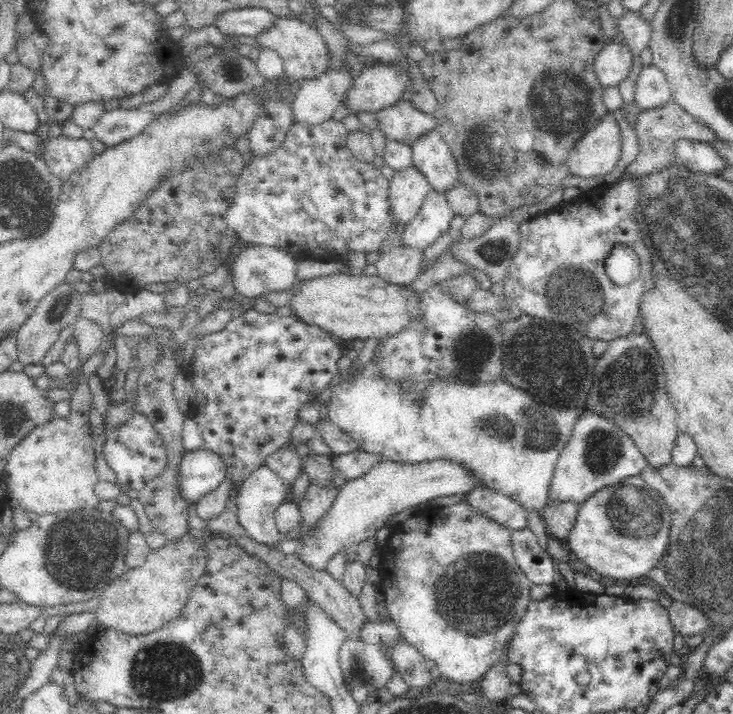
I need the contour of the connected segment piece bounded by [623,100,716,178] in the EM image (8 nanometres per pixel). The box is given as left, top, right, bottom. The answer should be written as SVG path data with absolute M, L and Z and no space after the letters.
M672 100L660 108L643 110L639 114L634 130L640 145L640 153L623 173L626 178L630 175L636 177L648 176L651 173L660 173L670 168L672 162L676 159L674 156L674 142L678 142L678 140L683 139L702 143L716 140L716 135L707 126L694 120Z

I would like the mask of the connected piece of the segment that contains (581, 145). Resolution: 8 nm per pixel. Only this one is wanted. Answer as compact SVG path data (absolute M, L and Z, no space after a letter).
M614 114L602 115L567 153L572 176L596 178L610 174L620 159L622 130Z

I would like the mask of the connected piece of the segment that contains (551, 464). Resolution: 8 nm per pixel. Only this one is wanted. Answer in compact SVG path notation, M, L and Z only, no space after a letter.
M377 341L374 356L361 369L352 373L353 377L349 381L342 380L332 387L327 406L329 421L347 434L357 448L379 454L381 461L422 464L445 460L466 469L468 475L476 478L478 486L508 497L526 513L541 514L549 500L556 462L582 410L541 404L535 396L516 390L504 379L468 383L456 377L436 377L431 380L434 383L427 384L421 395L412 395L400 383L380 375L376 352L382 348L384 343Z

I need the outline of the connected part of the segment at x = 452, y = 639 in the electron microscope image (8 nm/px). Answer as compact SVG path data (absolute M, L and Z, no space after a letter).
M463 503L452 504L452 506L444 506L444 508L432 508L428 512L428 516L413 517L404 524L392 527L391 537L383 544L383 557L380 563L382 574L380 576L379 590L384 595L384 605L390 614L391 620L396 623L401 637L412 643L420 654L426 659L434 660L435 666L441 672L441 681L445 685L451 685L453 682L474 682L482 679L483 674L494 664L504 658L508 641L512 638L514 629L518 622L522 620L527 612L528 604L531 601L530 588L531 584L526 575L520 570L515 560L512 549L512 530L508 530L496 522L476 515L472 508Z

